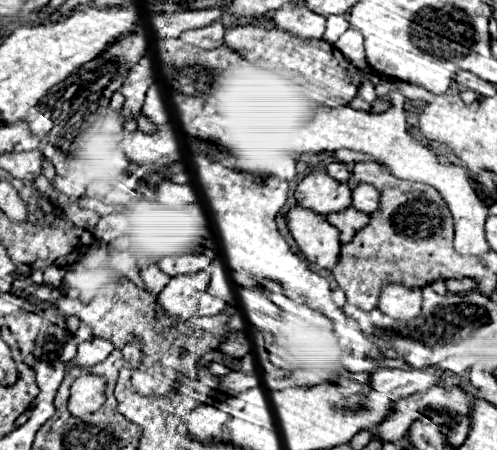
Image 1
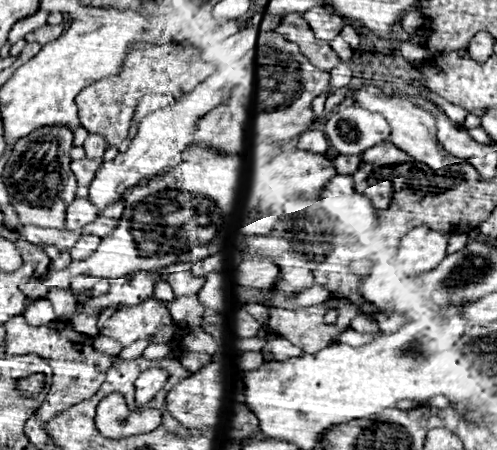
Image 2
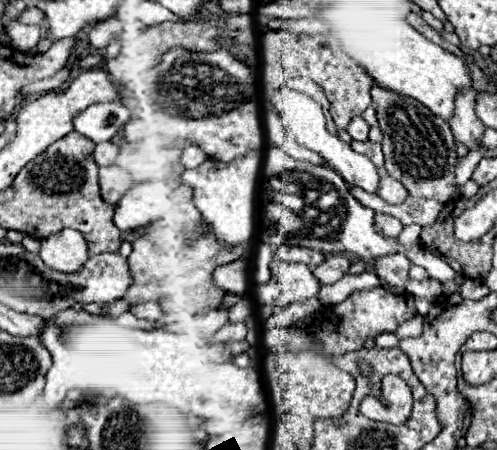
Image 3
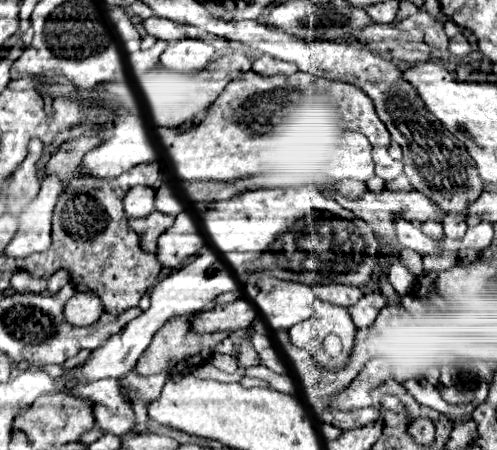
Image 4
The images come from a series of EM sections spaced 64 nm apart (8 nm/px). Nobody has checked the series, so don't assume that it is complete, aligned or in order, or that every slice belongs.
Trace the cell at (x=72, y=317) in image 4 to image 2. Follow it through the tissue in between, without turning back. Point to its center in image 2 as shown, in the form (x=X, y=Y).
(x=422, y=250)

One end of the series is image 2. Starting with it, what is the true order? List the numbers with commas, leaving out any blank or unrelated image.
2, 3, 1, 4

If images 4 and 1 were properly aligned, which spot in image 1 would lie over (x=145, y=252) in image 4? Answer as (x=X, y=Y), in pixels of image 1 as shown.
(x=348, y=247)

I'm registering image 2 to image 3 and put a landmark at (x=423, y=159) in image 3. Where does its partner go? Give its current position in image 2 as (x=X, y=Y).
(x=33, y=185)

